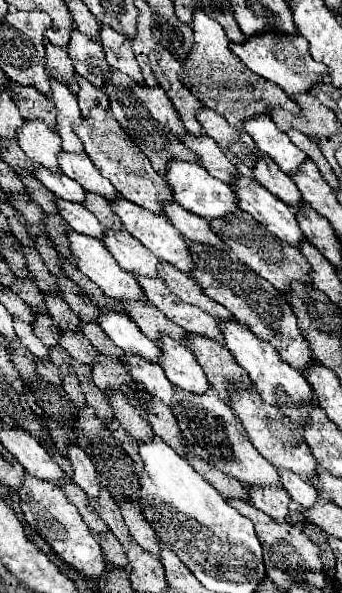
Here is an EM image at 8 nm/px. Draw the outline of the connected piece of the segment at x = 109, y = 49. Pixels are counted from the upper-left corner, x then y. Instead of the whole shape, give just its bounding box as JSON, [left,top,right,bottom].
[100,24,144,86]

